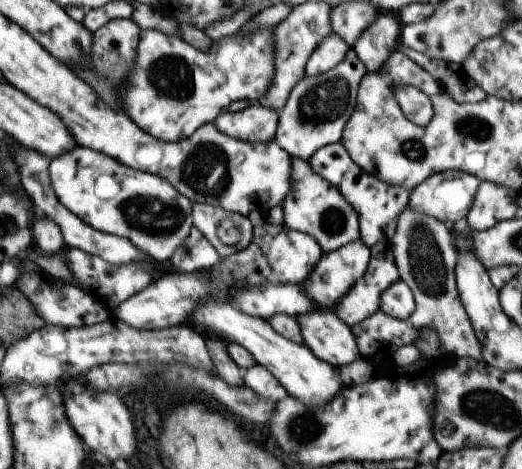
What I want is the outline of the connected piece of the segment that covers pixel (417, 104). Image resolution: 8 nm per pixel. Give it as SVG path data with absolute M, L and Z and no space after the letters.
M394 84L392 96L402 114L418 126L426 126L432 116L430 99L420 89L404 84Z

